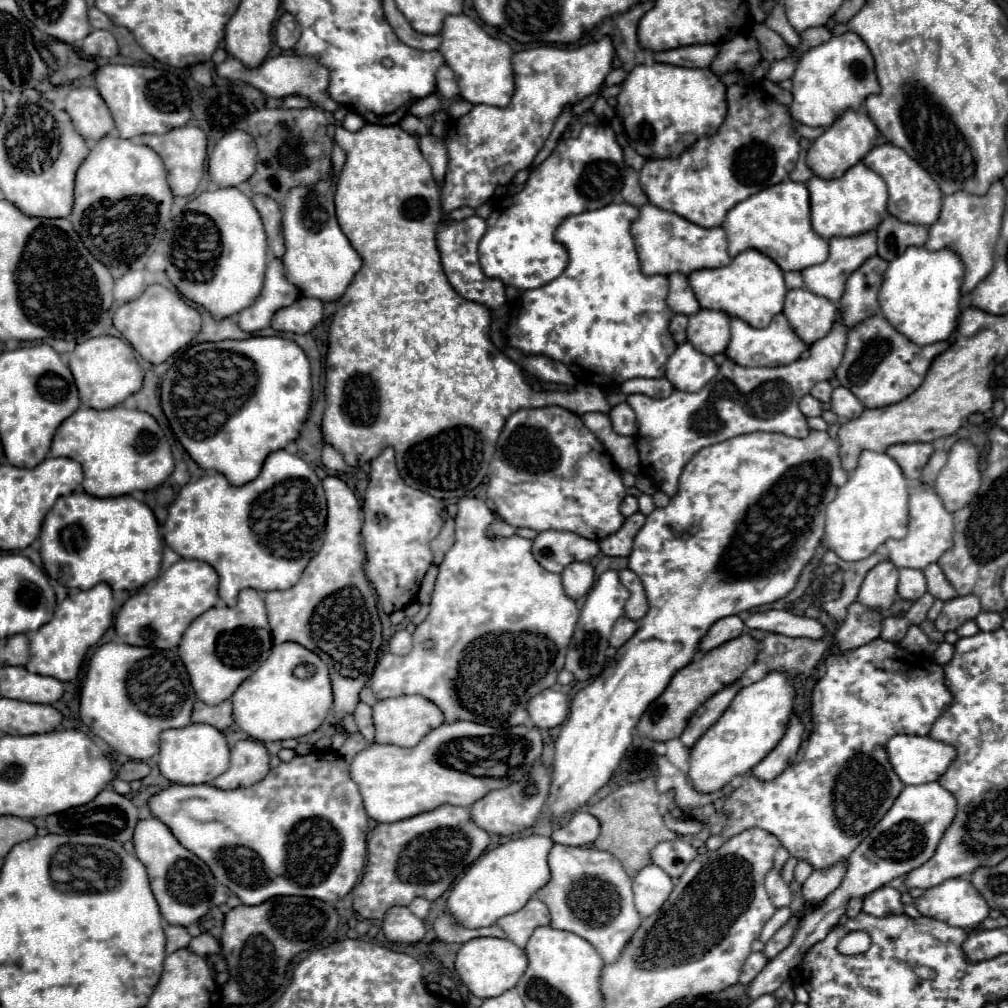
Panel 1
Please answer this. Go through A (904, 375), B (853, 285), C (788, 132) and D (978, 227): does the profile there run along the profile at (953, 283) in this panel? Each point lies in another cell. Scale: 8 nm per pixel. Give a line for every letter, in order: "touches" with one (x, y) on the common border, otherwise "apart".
A: touches (907, 337)
B: touches (879, 288)
C: apart
D: touches (959, 257)

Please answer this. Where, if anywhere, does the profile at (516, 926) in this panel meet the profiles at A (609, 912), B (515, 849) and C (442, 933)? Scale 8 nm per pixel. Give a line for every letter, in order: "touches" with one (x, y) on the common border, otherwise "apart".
A: touches (546, 906)
B: touches (515, 911)
C: touches (501, 929)

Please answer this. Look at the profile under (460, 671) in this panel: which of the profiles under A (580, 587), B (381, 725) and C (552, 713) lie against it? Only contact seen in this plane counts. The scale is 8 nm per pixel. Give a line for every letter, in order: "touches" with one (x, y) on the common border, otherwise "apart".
A: touches (565, 590)
B: touches (419, 695)
C: touches (532, 697)

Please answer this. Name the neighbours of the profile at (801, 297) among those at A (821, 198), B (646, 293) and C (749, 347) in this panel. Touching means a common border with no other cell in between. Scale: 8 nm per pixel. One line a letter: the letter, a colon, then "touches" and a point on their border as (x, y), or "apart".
A: apart
B: apart
C: touches (794, 329)

